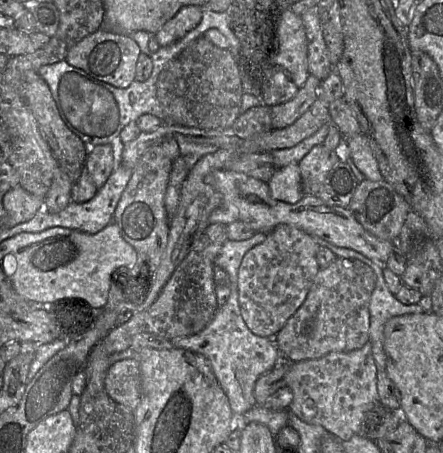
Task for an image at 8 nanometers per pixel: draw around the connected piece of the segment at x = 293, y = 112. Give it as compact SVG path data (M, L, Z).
M310 75L297 94L289 101L271 108L272 126L284 127L294 123L317 100L321 80Z

